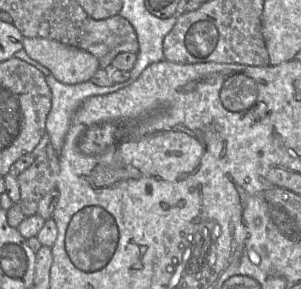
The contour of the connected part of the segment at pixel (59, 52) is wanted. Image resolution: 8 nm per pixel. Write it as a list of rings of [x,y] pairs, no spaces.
[[[24,37],[23,50],[64,84],[90,81],[99,69],[95,56],[56,40]]]

